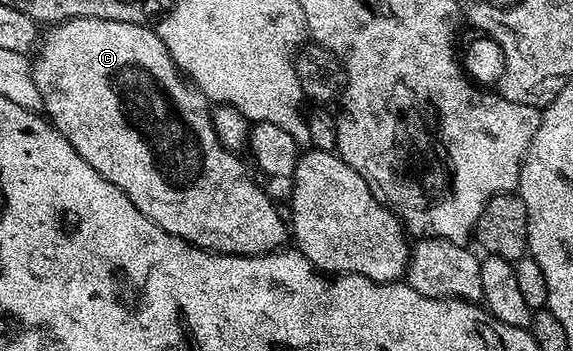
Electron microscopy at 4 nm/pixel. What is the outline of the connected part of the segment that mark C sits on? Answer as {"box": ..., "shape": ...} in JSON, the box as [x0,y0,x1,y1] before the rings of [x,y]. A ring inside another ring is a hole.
{"box":[32,19,288,255],"shape":[[[66,19],[63,23],[53,24],[50,31],[41,36],[36,48],[36,54],[32,59],[32,72],[36,88],[38,88],[42,98],[41,110],[45,118],[54,124],[54,128],[70,142],[72,149],[100,173],[116,189],[120,189],[160,229],[164,229],[170,235],[180,237],[192,245],[196,245],[205,251],[215,251],[221,255],[265,255],[268,251],[277,251],[285,248],[288,243],[288,223],[277,211],[275,200],[260,186],[254,184],[252,176],[246,172],[244,164],[238,160],[239,156],[221,144],[213,128],[212,104],[197,87],[179,71],[170,59],[168,49],[164,41],[160,41],[157,30],[153,26],[140,23],[125,23],[124,21],[108,21],[107,19]]]}

